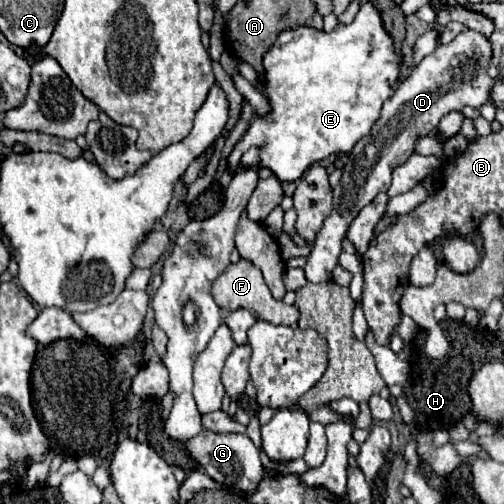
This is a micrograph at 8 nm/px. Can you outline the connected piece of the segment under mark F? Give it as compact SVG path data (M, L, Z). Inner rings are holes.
M240 258L236 264L230 264L212 284L212 296L216 300L216 304L230 312L230 310L236 310L236 308L246 308L248 312L252 312L258 320L266 320L270 324L284 324L284 326L296 326L298 318L300 318L300 312L296 306L288 306L284 304L282 300L276 300L268 286L264 284L262 280L262 272L260 268L256 268L250 260L244 260Z

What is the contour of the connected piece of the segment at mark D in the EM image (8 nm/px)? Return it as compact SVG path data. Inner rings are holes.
M466 28L450 44L438 44L432 54L428 54L416 70L402 82L394 96L384 104L380 120L372 126L372 132L364 136L350 152L348 164L342 170L342 178L334 188L332 212L324 220L312 250L306 256L306 278L310 282L330 280L332 268L338 264L342 252L342 240L358 216L358 212L370 204L378 192L390 188L392 170L414 152L414 142L420 136L428 136L440 124L440 120L452 112L462 110L464 106L480 108L482 104L492 104L492 88L496 80L488 74L492 60L492 44L484 34Z

